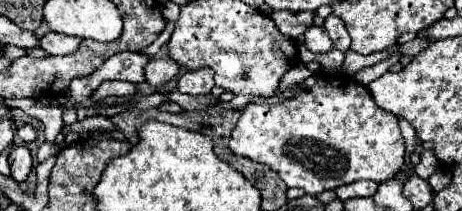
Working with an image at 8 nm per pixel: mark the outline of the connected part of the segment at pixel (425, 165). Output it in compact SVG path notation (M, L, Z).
M424 150L420 154L421 162L415 165L414 169L417 175L424 180L427 180L428 177L437 170L438 161L433 154L432 150Z

